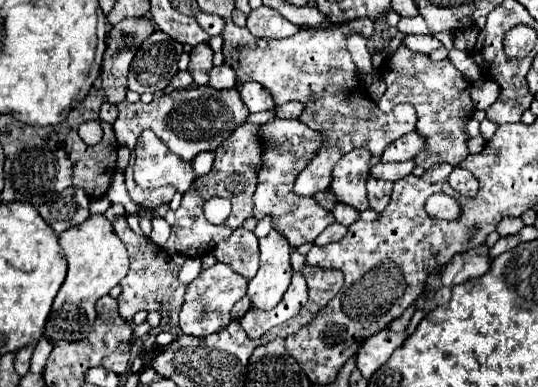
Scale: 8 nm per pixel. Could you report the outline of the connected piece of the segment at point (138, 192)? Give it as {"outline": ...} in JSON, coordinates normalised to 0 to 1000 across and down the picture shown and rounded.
{"outline":[[[247,388],[243,393],[240,421],[232,434],[232,468],[236,468],[236,494],[240,494],[240,509],[243,509],[255,530],[262,530],[262,535],[270,535],[270,540],[288,540],[288,535],[292,535],[292,530],[299,530],[299,525],[314,525],[314,519],[318,519],[318,509],[325,504],[325,494],[322,494],[318,483],[262,488],[262,483],[251,473],[247,460],[247,429],[251,411],[253,403]]]}

